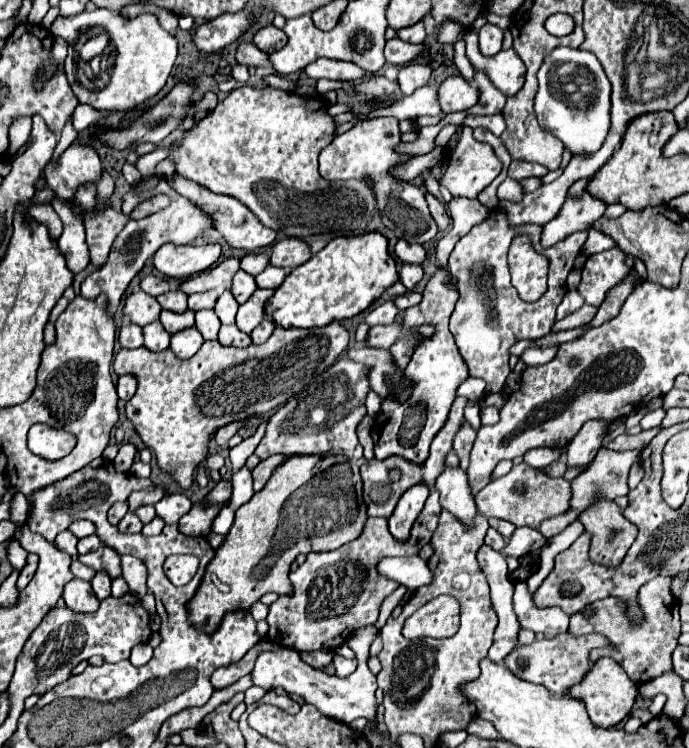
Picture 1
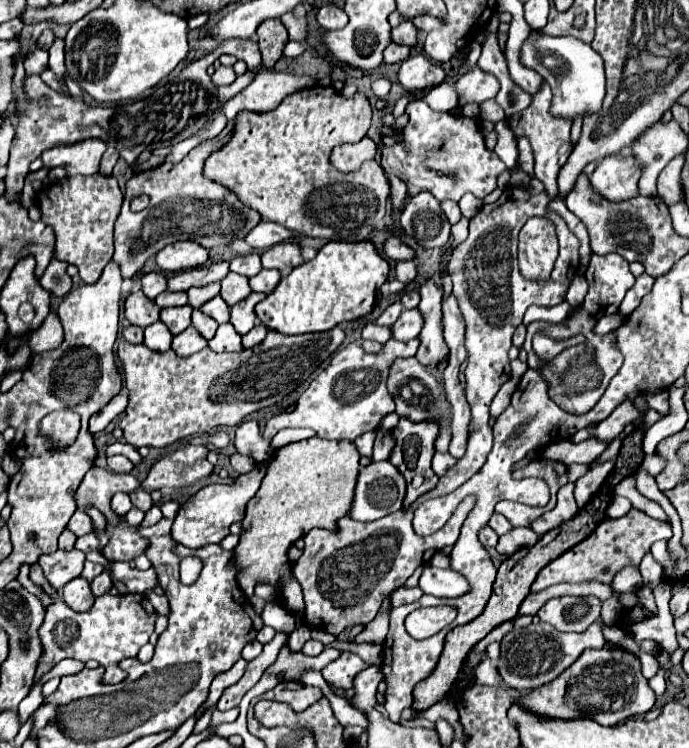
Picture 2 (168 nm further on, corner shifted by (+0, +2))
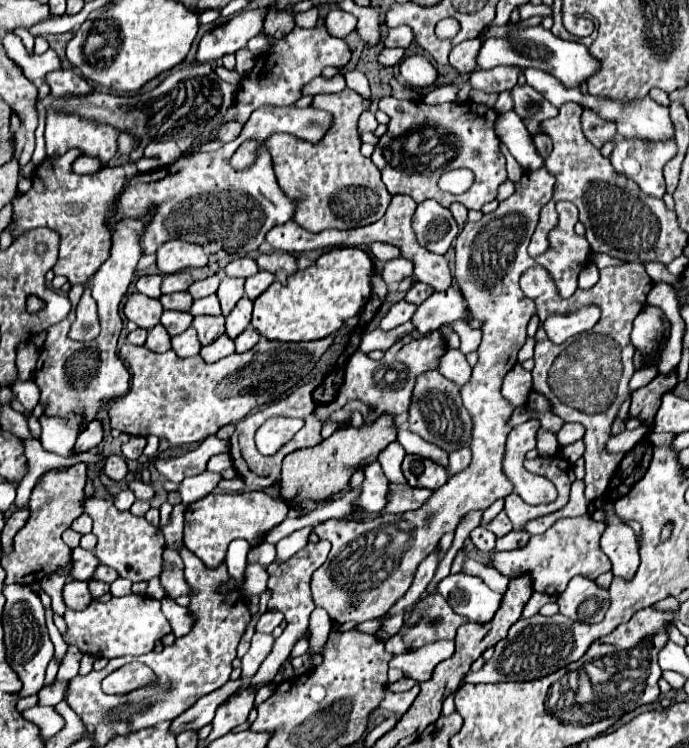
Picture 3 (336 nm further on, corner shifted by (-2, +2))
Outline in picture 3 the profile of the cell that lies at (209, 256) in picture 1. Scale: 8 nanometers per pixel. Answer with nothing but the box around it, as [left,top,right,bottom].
[157,240,207,274]

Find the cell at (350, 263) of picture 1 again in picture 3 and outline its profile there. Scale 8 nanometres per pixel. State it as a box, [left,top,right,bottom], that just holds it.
[251,248,375,342]

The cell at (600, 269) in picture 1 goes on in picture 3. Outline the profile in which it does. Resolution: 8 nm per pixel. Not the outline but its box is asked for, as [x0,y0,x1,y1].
[521,262,653,501]

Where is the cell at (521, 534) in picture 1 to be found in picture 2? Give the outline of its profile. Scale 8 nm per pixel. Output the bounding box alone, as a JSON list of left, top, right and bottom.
[497,528,537,556]

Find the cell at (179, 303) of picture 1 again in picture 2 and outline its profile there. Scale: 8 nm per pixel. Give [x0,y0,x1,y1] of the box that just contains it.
[155,290,187,308]

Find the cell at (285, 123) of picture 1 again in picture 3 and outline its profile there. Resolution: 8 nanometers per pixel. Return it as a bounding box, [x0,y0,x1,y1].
[231,88,391,232]

